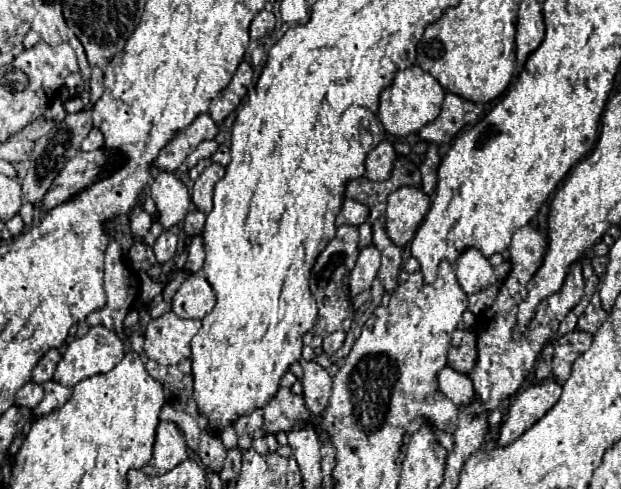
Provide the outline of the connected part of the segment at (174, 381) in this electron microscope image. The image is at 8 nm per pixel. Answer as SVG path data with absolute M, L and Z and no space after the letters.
M154 360L146 362L146 372L156 378L164 386L164 400L174 410L184 410L194 416L202 426L206 424L206 416L198 410L192 400L192 368L190 360L182 360L174 366L162 366Z

